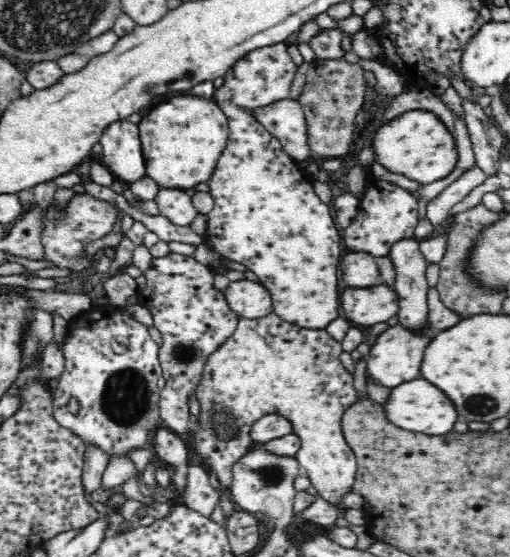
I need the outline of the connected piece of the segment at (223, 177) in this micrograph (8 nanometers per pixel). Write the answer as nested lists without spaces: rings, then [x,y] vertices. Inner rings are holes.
[[[285,42],[249,52],[237,60],[224,75],[225,83],[213,100],[228,120],[228,144],[219,158],[216,170],[206,182],[213,197],[213,210],[207,214],[206,244],[224,262],[241,262],[254,272],[272,298],[273,312],[285,322],[301,328],[323,330],[341,316],[339,300],[339,260],[342,233],[331,217],[331,210],[316,194],[303,164],[284,152],[280,142],[257,120],[255,110],[283,99],[289,99],[297,65],[288,54]]]

